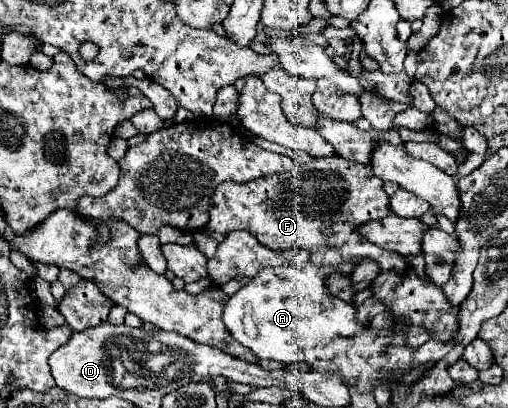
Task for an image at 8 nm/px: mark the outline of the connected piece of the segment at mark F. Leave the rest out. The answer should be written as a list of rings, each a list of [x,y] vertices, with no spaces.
[[[342,156],[312,158],[296,170],[270,174],[244,184],[220,184],[214,190],[214,198],[210,198],[208,228],[220,234],[248,230],[260,244],[272,250],[306,248],[310,262],[334,270],[342,262],[358,266],[366,258],[372,258],[380,266],[380,272],[394,270],[404,274],[408,268],[406,256],[380,250],[358,232],[362,224],[386,218],[392,212],[390,196],[382,186],[384,182],[372,174],[370,166],[350,162]]]

